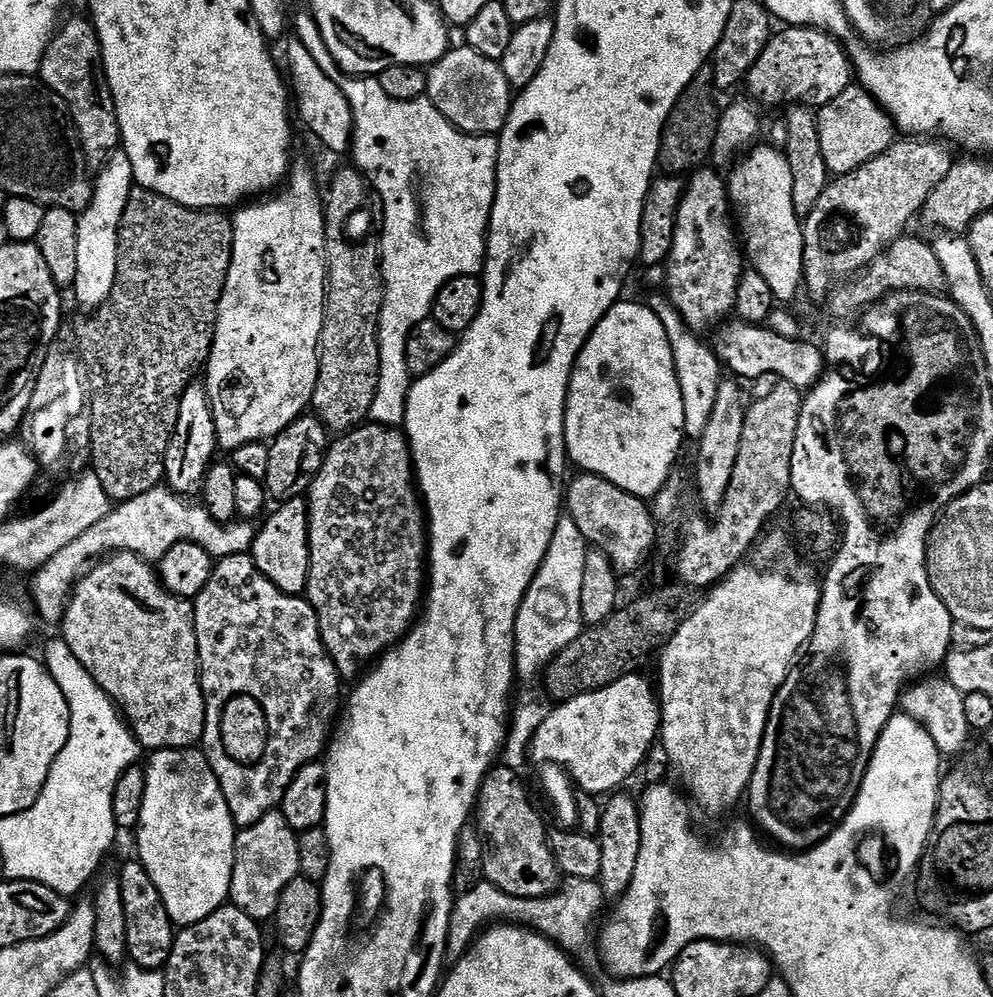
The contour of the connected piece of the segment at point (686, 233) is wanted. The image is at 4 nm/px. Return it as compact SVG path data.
M708 166L687 177L667 268L664 280L668 283L668 301L693 332L704 334L707 328L715 329L727 317L724 315L735 309L738 282L746 270L746 260L738 243L725 177L711 172Z

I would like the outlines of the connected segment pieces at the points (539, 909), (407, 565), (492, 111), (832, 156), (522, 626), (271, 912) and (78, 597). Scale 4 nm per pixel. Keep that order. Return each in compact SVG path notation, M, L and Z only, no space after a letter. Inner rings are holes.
M568 878L561 883L557 891L533 900L514 898L510 894L498 890L492 884L481 882L477 888L463 893L455 901L452 909L452 925L448 931L450 937L448 956L459 958L465 955L474 939L472 928L484 930L497 920L515 922L534 932L540 932L549 940L555 940L573 960L579 962L585 969L596 967L599 969L602 961L598 949L598 921L601 919L600 911L604 907L606 907L606 901L599 880Z
M371 422L337 435L329 443L322 470L308 487L306 499L310 546L306 599L316 611L320 637L336 671L341 677L356 678L408 635L426 596L426 509L418 491L408 437L400 428Z
M469 46L449 47L437 64L427 69L426 98L459 132L467 136L496 136L503 132L512 109L514 89L500 61L483 57Z
M850 86L815 113L822 158L833 177L845 176L878 158L897 139L894 121L862 86Z
M561 515L558 526L554 530L554 538L550 538L550 546L546 550L546 558L540 563L540 569L532 579L532 585L528 588L520 609L516 615L516 675L522 681L543 677L552 660L574 638L578 638L585 627L582 618L582 573L586 571L586 554L590 551L590 545L584 539L582 530L574 526L571 516Z
M283 811L268 812L249 828L236 833L236 853L230 900L250 918L261 922L271 921L278 910L282 890L290 886L292 879L300 875L298 866L299 835L286 822Z
M117 552L109 555L103 562L97 563L91 570L85 571L84 575L76 581L76 587L68 598L68 606L64 610L62 621L62 638L66 646L82 662L82 666L98 682L98 686L109 696L113 704L122 713L123 719L132 730L136 743L144 750L177 748L195 749L203 741L204 727L206 726L206 702L204 691L200 685L200 655L198 654L198 634L196 633L196 609L192 600L184 600L180 596L170 594L164 589L157 569L142 556L135 556L132 552Z

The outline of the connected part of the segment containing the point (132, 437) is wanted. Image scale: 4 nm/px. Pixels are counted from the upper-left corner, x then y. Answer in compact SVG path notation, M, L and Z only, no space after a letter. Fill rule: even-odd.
M133 187L120 223L118 270L112 297L108 299L108 303L95 309L93 316L96 317L92 320L92 328L75 329L76 343L82 353L82 368L86 373L87 387L90 389L90 457L92 456L90 468L95 472L98 482L102 482L102 490L106 490L106 494L113 502L133 500L138 498L138 494L146 494L150 490L161 487L164 480L166 450L170 446L178 422L180 399L188 389L188 385L197 379L196 371L199 368L201 371L207 365L208 355L212 352L220 299L224 293L231 261L232 222L223 211L187 208L170 198L151 192L149 188Z

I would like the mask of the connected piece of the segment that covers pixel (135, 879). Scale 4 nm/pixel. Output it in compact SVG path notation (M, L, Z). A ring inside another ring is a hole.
M141 863L126 865L124 869L119 869L118 875L122 886L122 906L126 908L127 959L145 972L161 971L168 963L170 950L176 941L177 925L172 923L162 894Z

